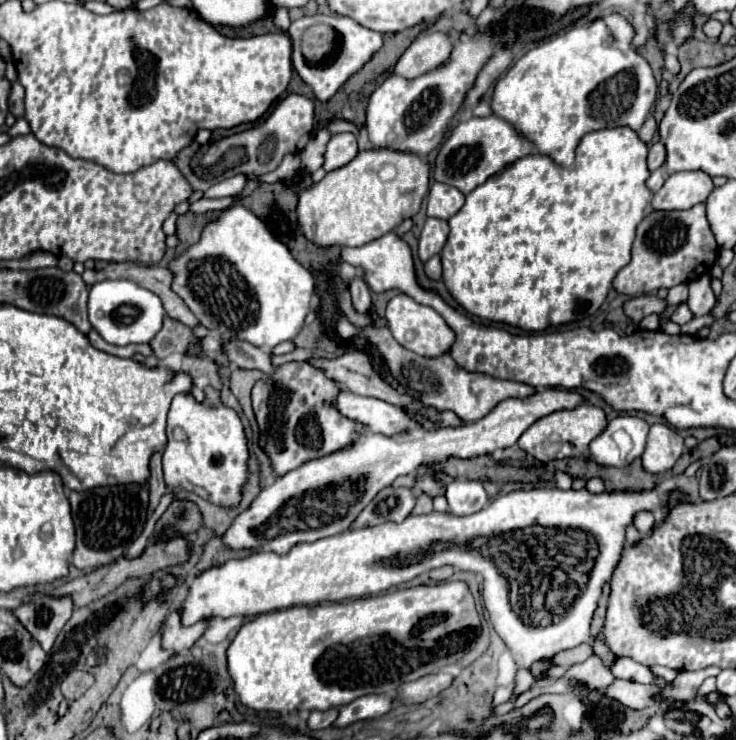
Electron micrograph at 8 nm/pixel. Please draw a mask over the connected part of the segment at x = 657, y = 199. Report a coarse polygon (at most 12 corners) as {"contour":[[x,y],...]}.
{"contour":[[703,171],[673,173],[651,209],[705,203],[713,179]]}

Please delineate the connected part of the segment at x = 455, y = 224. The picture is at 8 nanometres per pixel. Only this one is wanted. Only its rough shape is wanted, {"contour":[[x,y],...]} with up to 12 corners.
{"contour":[[629,127],[449,219],[443,283],[525,331],[591,317],[651,191]]}

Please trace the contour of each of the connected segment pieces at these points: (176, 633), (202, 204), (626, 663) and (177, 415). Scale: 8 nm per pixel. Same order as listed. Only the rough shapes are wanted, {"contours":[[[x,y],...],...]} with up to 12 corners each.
{"contours":[[[179,613],[161,625],[161,649],[191,649],[207,621],[183,627]],[[235,197],[199,199],[191,203],[193,213],[225,211],[235,205]],[[615,657],[611,673],[639,683],[669,685],[647,665]],[[175,395],[163,475],[235,509],[247,435],[223,405]]]}

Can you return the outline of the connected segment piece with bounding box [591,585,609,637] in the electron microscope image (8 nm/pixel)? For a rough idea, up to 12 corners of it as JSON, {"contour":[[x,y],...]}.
{"contour":[[609,585],[603,589],[599,607],[595,611],[593,637],[601,631],[605,621],[605,603],[609,595]]}

